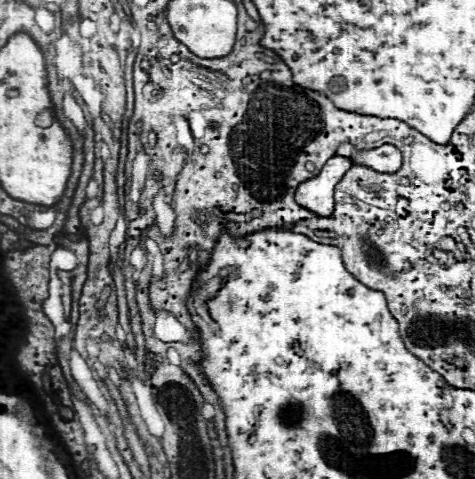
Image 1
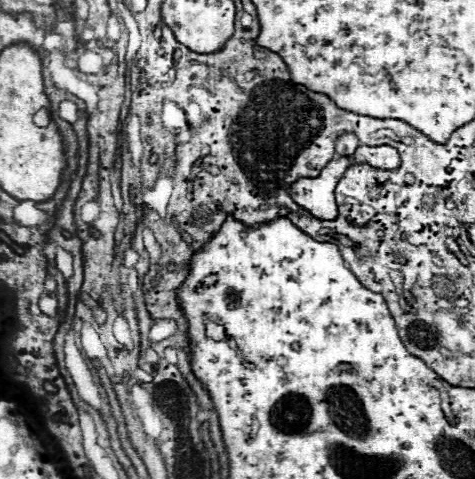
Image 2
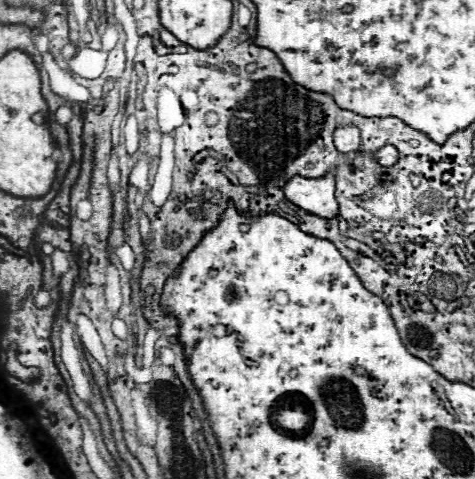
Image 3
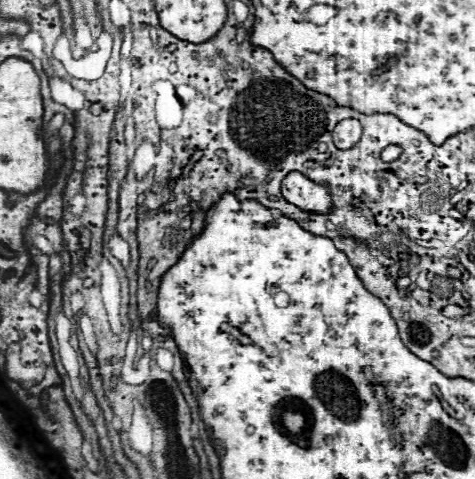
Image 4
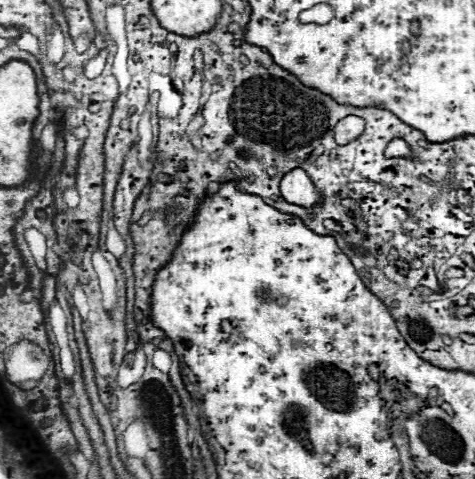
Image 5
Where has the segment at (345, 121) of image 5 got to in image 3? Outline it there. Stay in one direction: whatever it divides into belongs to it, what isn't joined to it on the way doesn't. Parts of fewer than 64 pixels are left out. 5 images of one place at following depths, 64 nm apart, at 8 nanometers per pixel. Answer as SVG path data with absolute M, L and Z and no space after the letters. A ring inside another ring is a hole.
M352 124L344 126L344 128L338 128L334 132L334 144L336 144L338 152L342 152L342 154L358 150L360 148L360 130Z

